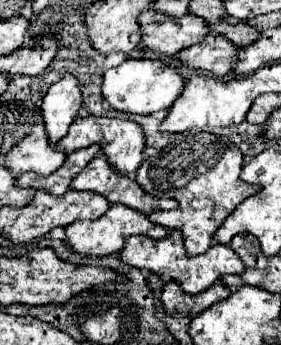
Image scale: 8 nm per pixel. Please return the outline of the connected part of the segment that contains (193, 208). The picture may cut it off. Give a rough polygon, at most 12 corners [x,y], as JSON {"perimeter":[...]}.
{"perimeter":[[213,133],[149,157],[135,179],[179,201],[185,247],[215,231],[259,185],[241,181],[243,153]]}

